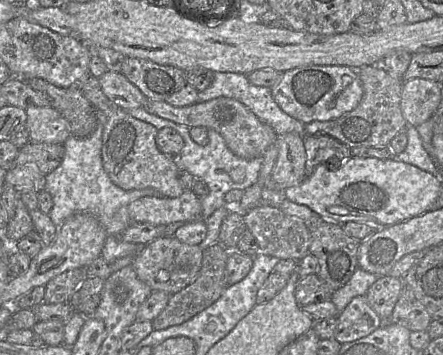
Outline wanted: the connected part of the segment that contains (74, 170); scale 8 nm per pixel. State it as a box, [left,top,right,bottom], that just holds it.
[45,122,160,264]

